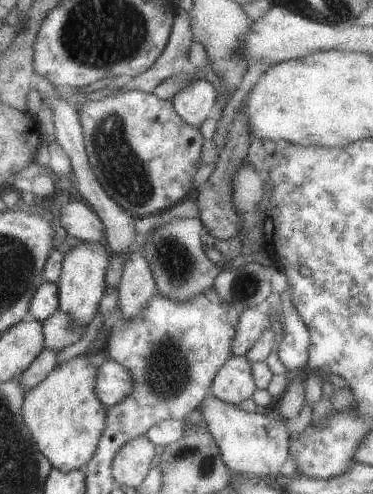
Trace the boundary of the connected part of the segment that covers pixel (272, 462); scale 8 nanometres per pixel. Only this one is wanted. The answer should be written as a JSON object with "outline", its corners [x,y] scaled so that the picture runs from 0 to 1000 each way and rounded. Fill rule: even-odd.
{"outline":[[[560,798],[534,818],[534,830],[550,850],[550,868],[571,883],[603,943],[627,960],[668,960],[694,968],[751,968],[748,951],[777,921],[772,868],[748,840],[697,838],[641,830],[625,818],[609,818]]]}

